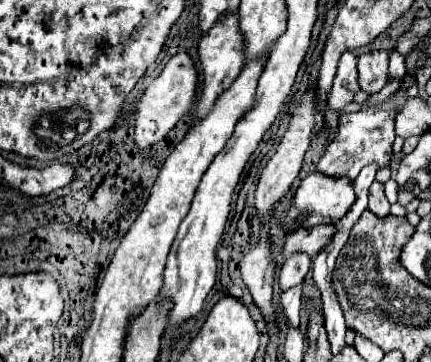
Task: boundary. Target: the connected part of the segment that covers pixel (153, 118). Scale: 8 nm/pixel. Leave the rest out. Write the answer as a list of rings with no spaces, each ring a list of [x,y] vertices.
[[[176,54],[168,60],[162,74],[146,88],[144,96],[136,104],[134,142],[138,148],[148,148],[148,146],[154,146],[156,142],[160,142],[176,126],[176,122],[186,112],[190,112],[192,102],[194,102],[194,94],[196,94],[196,78],[198,78],[198,72],[196,72],[188,54]]]

